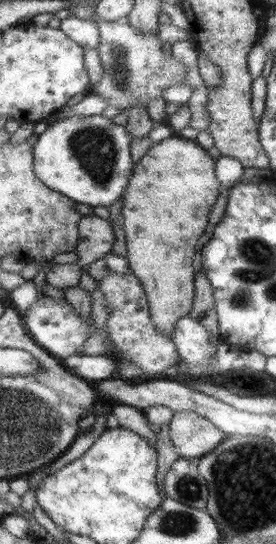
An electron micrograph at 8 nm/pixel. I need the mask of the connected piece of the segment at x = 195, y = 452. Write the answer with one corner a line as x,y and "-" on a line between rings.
195,411
174,412
167,425
169,428
169,438
173,442
173,446
179,451
179,457
183,458
203,457
226,438
223,431
220,431
209,419
201,417

